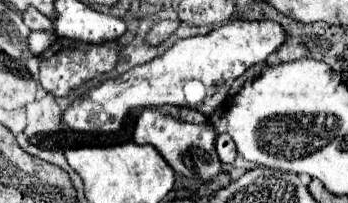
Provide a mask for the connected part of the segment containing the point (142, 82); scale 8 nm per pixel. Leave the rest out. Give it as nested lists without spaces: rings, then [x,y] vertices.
[[[274,21],[224,23],[212,29],[208,35],[180,39],[160,57],[136,65],[110,81],[104,81],[96,89],[74,99],[60,119],[72,131],[114,133],[120,129],[126,113],[134,107],[182,105],[210,115],[226,99],[226,91],[232,81],[248,67],[262,63],[284,43],[284,39],[284,29]]]

